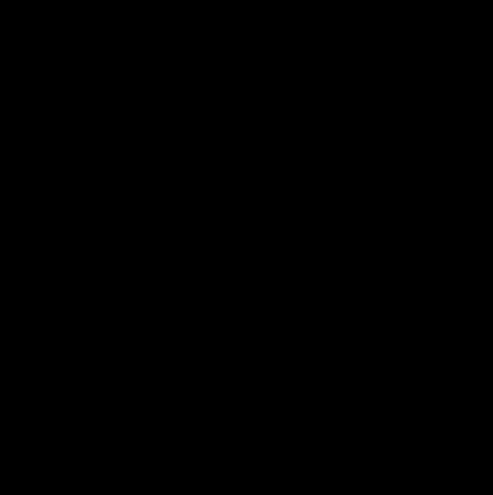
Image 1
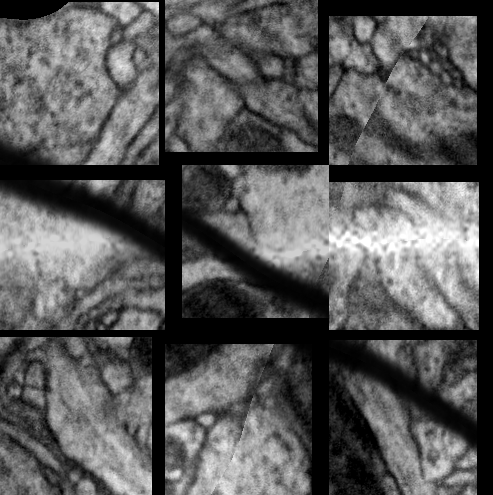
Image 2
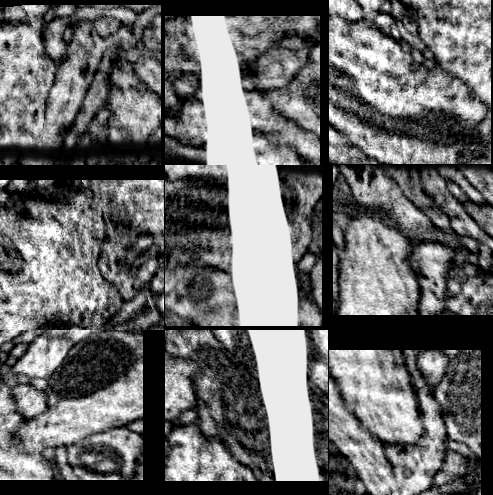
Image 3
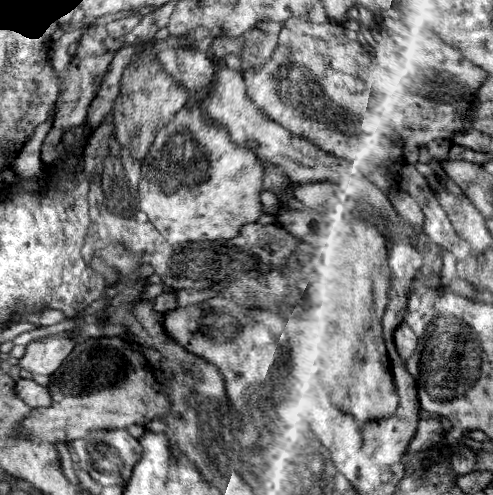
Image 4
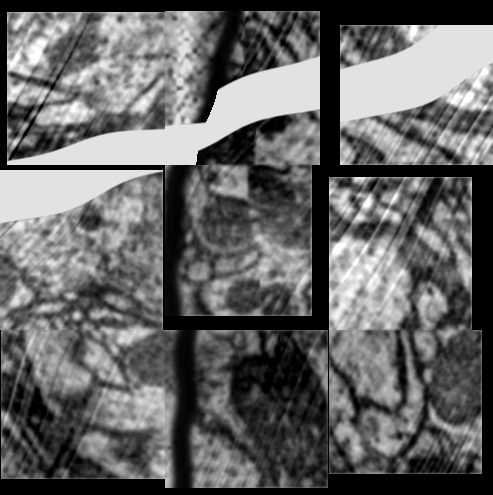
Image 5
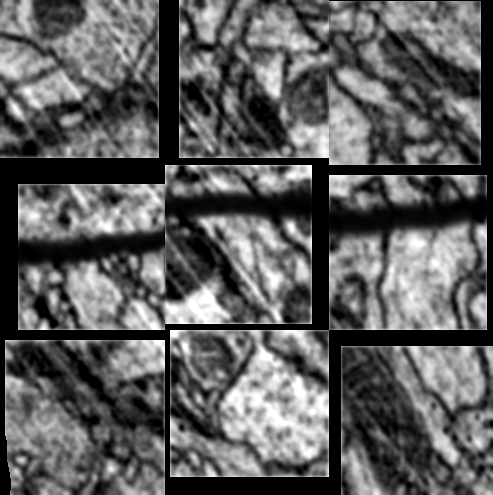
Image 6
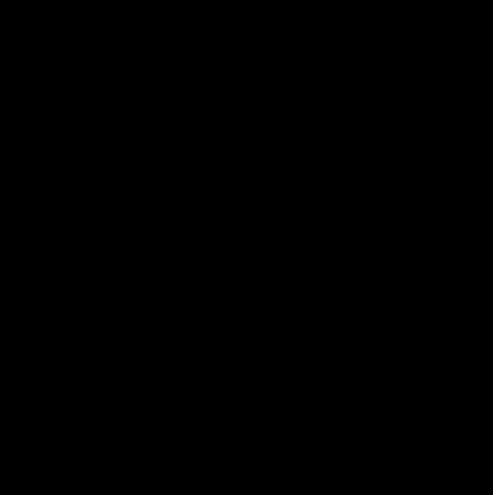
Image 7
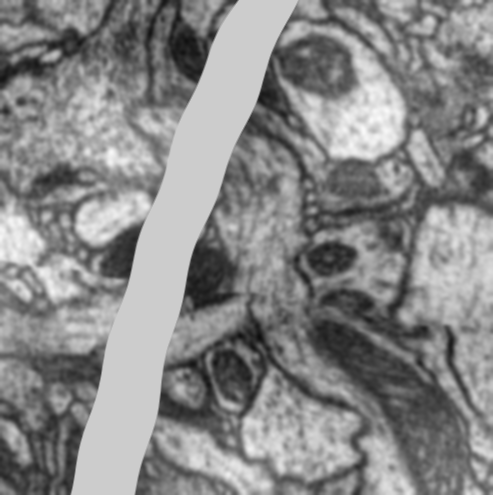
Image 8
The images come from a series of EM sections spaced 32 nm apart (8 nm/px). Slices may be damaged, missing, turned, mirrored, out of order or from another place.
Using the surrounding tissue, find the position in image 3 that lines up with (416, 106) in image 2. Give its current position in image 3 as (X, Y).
(390, 84)

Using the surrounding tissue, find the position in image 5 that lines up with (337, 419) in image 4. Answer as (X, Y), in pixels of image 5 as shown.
(333, 371)

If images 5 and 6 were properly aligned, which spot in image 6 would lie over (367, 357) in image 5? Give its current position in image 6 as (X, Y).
(452, 360)

